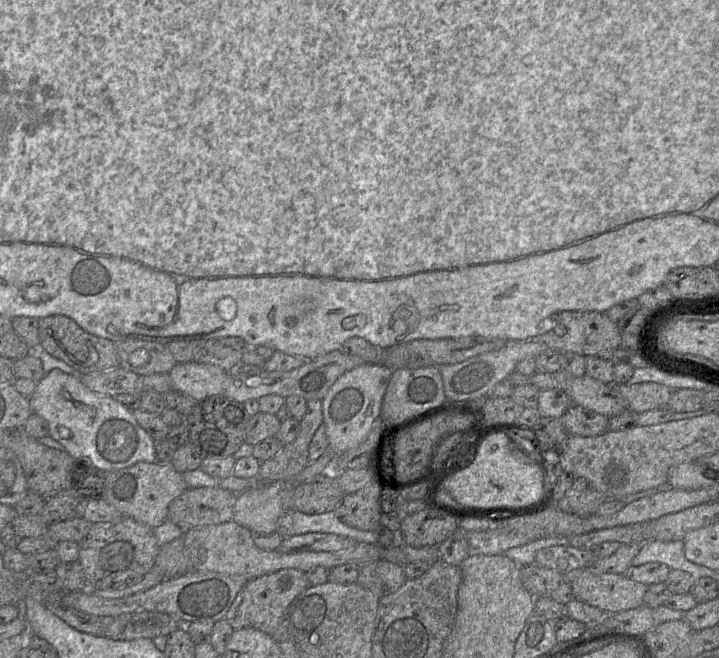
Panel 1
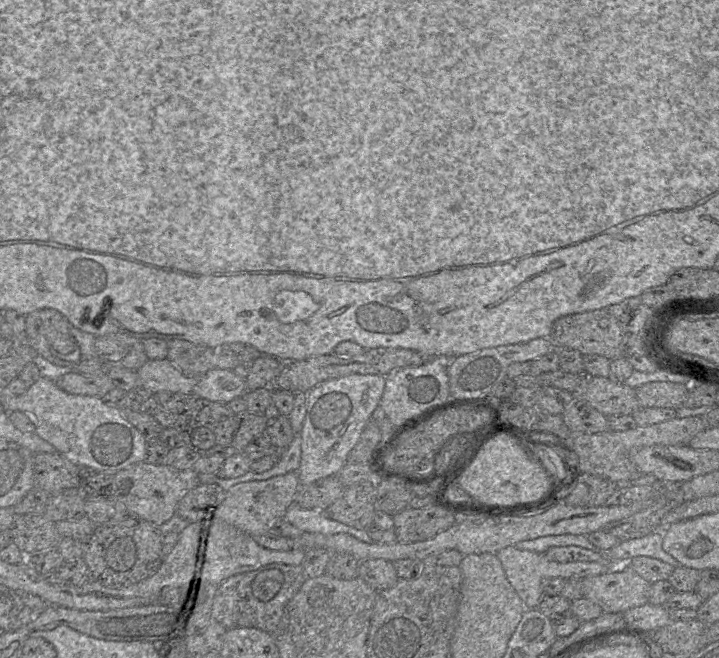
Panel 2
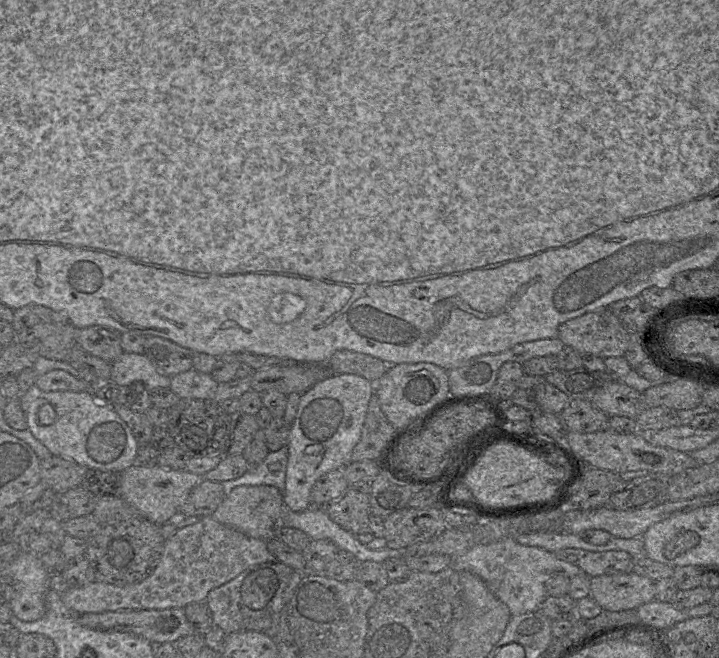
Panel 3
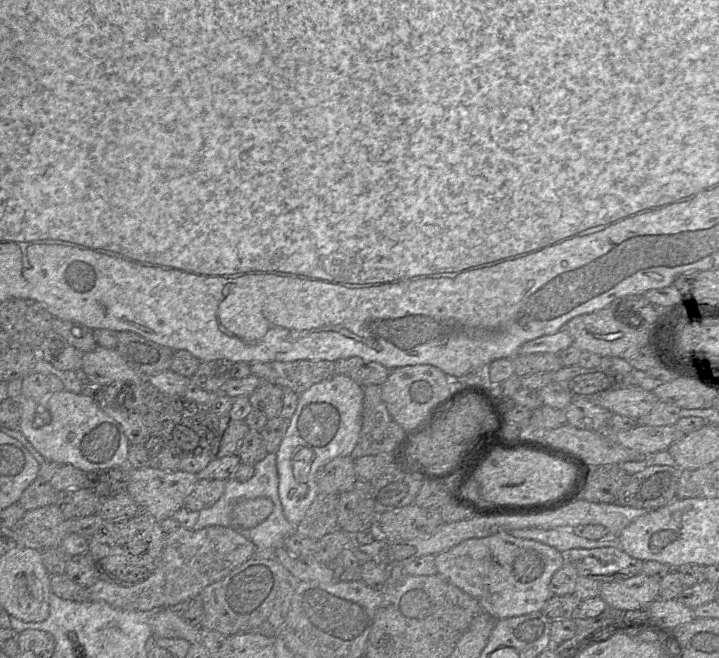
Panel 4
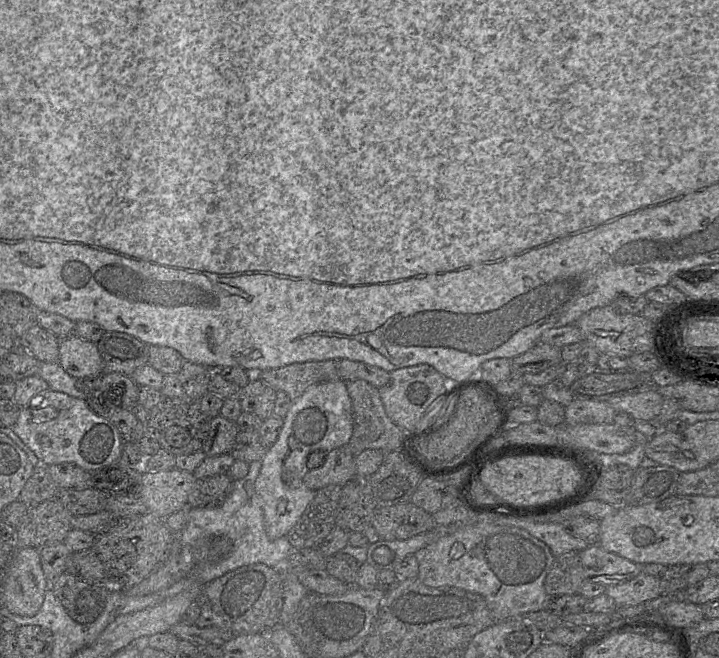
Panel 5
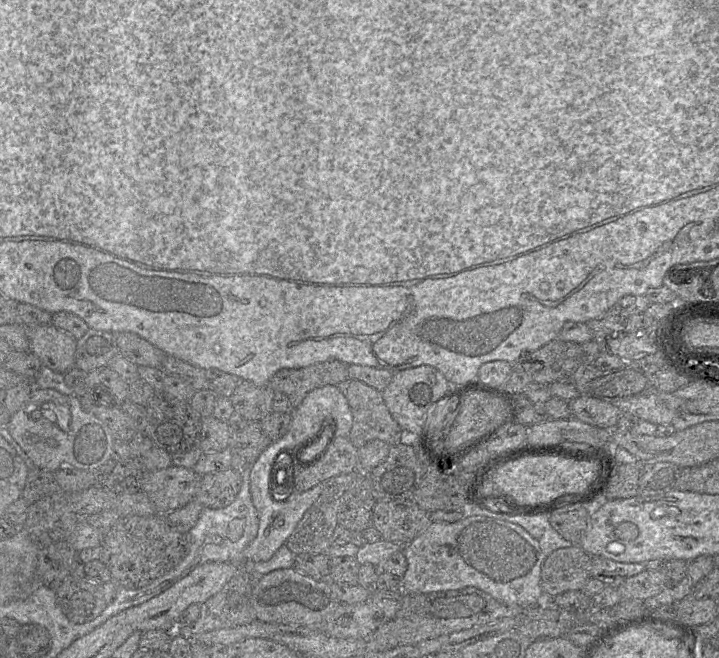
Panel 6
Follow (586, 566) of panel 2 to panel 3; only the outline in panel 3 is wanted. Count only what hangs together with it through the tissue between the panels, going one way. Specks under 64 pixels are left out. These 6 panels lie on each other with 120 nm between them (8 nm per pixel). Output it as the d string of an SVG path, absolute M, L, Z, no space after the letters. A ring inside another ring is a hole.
M504 537L488 544L477 544L463 555L451 557L458 572L468 571L479 576L487 588L509 608L511 615L539 610L547 597L546 582L553 576L573 577L583 574L577 565L561 560L553 552L518 543L514 537Z

